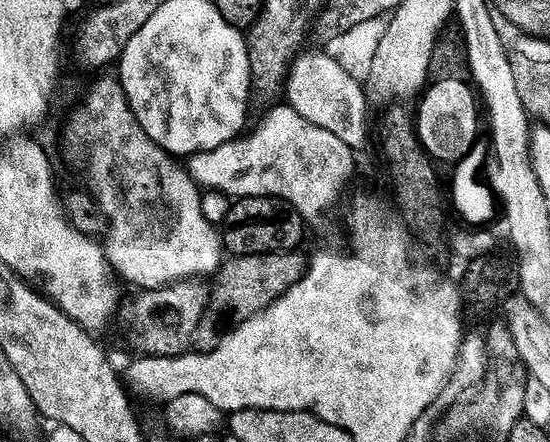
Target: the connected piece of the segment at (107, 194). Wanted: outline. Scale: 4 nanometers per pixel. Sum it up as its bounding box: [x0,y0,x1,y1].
[62,77,222,288]

